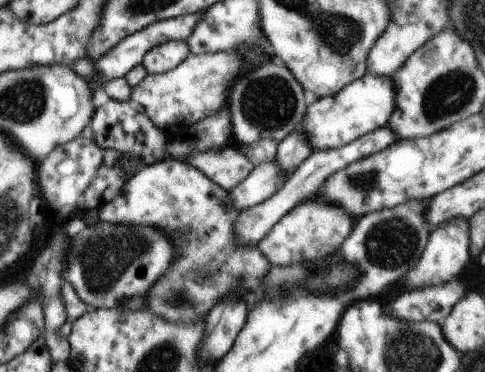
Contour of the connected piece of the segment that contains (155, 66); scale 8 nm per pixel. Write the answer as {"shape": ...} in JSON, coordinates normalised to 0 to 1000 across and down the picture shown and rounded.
{"shape":[[[355,108],[315,126],[295,153],[305,199],[336,199],[367,180],[394,142],[386,110]]]}

